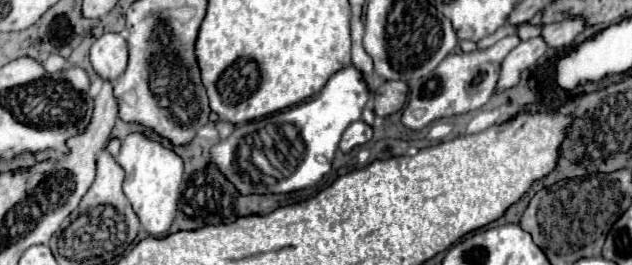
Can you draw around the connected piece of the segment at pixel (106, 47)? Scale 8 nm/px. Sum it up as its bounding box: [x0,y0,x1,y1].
[91,34,127,80]

